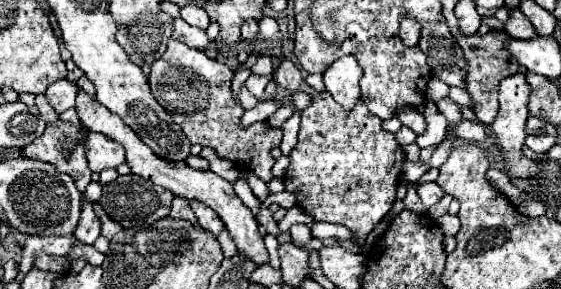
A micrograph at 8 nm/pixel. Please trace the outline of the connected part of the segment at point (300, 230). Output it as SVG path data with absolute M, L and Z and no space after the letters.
M294 224L289 229L290 235L292 235L292 240L301 244L305 244L312 239L311 231L308 227L303 224Z

